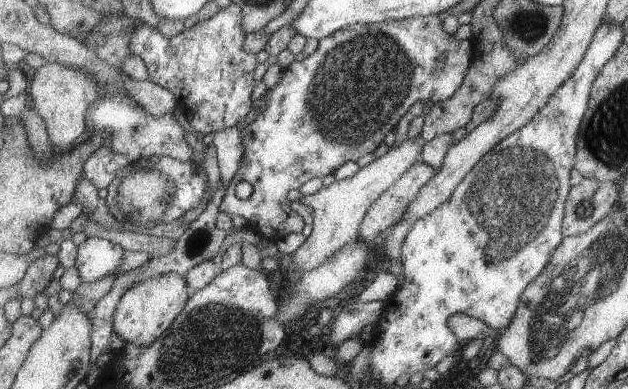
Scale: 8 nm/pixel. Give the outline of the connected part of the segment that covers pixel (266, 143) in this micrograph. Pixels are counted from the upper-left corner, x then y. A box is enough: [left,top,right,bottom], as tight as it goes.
[220,16,474,242]

